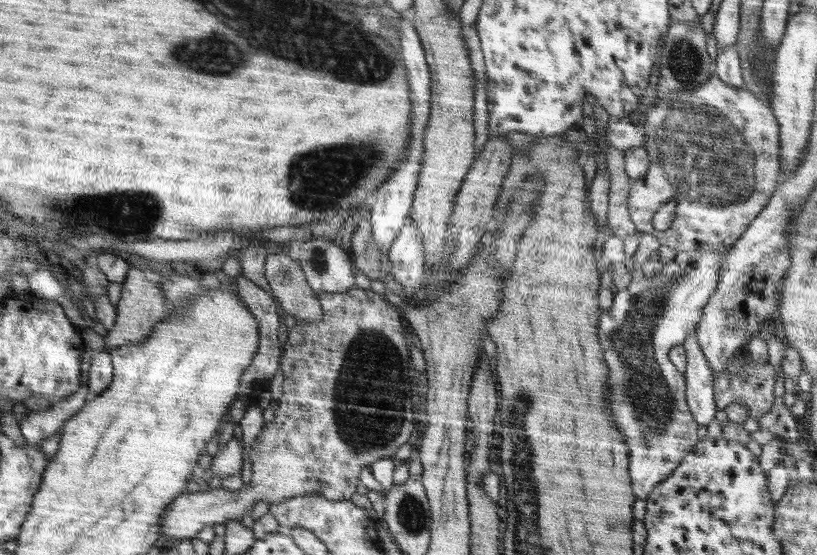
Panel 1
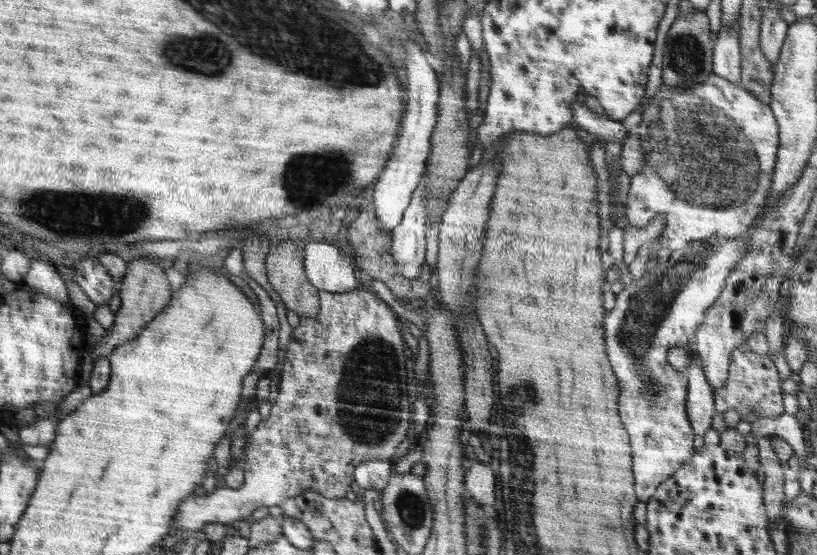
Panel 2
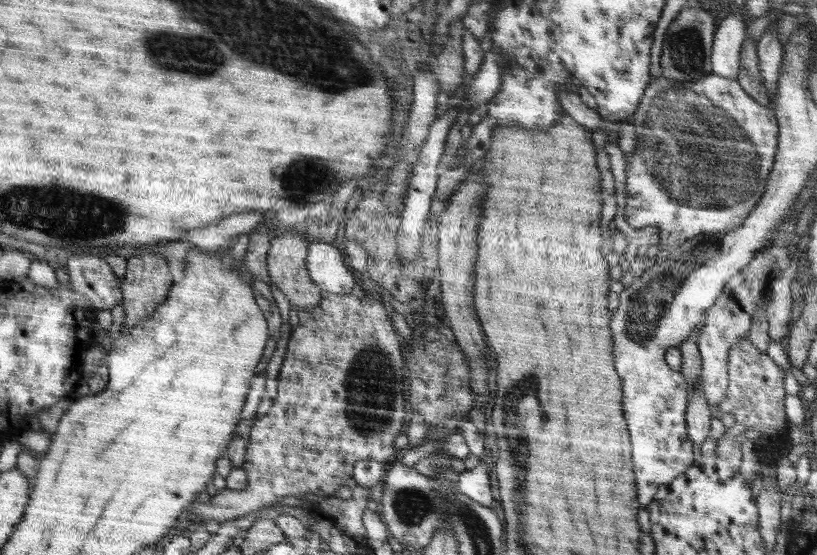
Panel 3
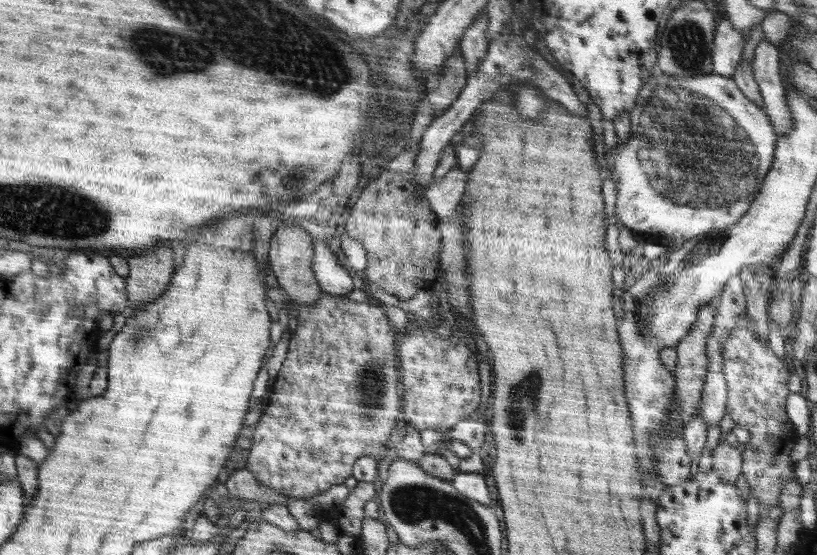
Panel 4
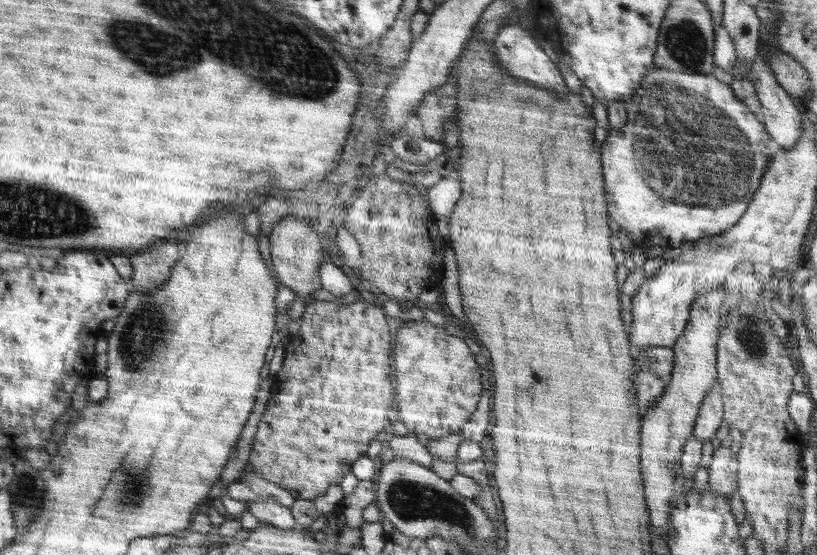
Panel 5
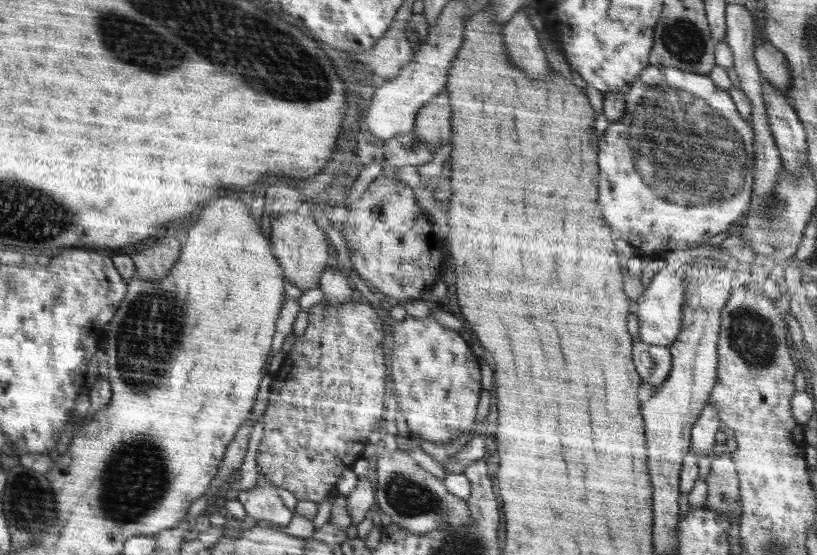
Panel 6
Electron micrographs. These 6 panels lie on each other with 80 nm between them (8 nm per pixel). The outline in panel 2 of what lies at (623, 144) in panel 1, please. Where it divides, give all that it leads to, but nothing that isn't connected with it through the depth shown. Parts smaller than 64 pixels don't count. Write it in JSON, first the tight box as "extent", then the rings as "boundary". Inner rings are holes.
{"extent":[571,100,631,144],"boundary":[[[574,100],[571,112],[576,125],[584,128],[589,134],[596,135],[603,142],[616,141],[622,144],[626,135],[631,133],[619,120],[592,113],[580,100]]]}

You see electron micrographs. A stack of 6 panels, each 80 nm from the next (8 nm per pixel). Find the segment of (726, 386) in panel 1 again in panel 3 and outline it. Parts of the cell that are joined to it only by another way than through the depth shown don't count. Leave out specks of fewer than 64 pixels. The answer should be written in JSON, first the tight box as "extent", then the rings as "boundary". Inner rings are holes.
{"extent":[717,338,791,478],"boundary":[[[741,338],[733,344],[728,353],[728,386],[725,397],[717,408],[719,414],[730,413],[737,422],[747,428],[755,428],[761,436],[754,441],[754,450],[759,457],[759,477],[763,478],[763,470],[768,467],[771,471],[776,468],[779,448],[791,444],[787,437],[785,422],[787,416],[784,410],[786,391],[784,391],[784,378],[786,372],[780,368],[765,352],[754,348],[752,343]]]}

